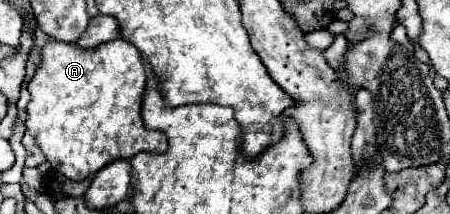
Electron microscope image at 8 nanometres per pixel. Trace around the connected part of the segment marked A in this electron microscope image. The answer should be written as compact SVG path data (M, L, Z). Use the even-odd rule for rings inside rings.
M49 40L41 50L41 62L27 84L31 102L25 128L37 140L51 168L69 180L85 180L117 158L133 158L137 152L163 152L167 138L149 130L141 118L141 98L147 86L145 64L139 50L123 40L83 50L75 44Z

